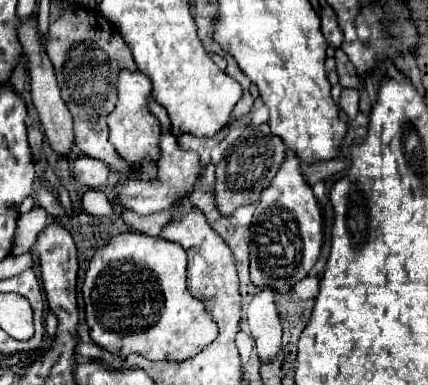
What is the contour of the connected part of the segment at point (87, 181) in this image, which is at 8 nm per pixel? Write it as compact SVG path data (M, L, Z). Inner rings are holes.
M80 155L80 157L72 159L72 175L76 177L76 181L80 185L98 189L98 187L102 187L106 183L108 173L110 173L110 169L102 161L98 161L94 157Z

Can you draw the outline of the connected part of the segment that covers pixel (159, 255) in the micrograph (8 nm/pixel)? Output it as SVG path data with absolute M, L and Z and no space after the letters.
M142 233L112 237L90 259L82 295L86 303L90 337L96 345L120 359L128 357L130 353L140 353L150 361L184 361L202 351L218 335L218 327L206 313L202 301L194 299L186 289L186 251L178 243L162 237L148 237Z

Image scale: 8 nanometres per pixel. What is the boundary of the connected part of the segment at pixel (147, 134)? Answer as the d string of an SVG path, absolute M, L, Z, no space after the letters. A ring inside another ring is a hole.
M122 71L118 75L118 103L116 109L108 115L110 127L110 143L116 147L120 157L130 161L132 165L140 165L144 157L158 159L158 137L160 137L160 121L146 109L146 97L152 91L150 77L136 71Z

